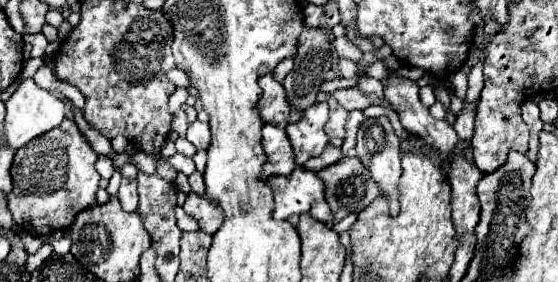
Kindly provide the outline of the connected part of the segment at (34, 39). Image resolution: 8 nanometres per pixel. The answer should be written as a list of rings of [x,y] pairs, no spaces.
[[[39,32],[39,34],[31,34],[31,36],[23,36],[25,42],[31,42],[33,44],[33,50],[31,50],[31,56],[41,57],[41,51],[45,51],[48,41],[45,40],[45,36]]]

